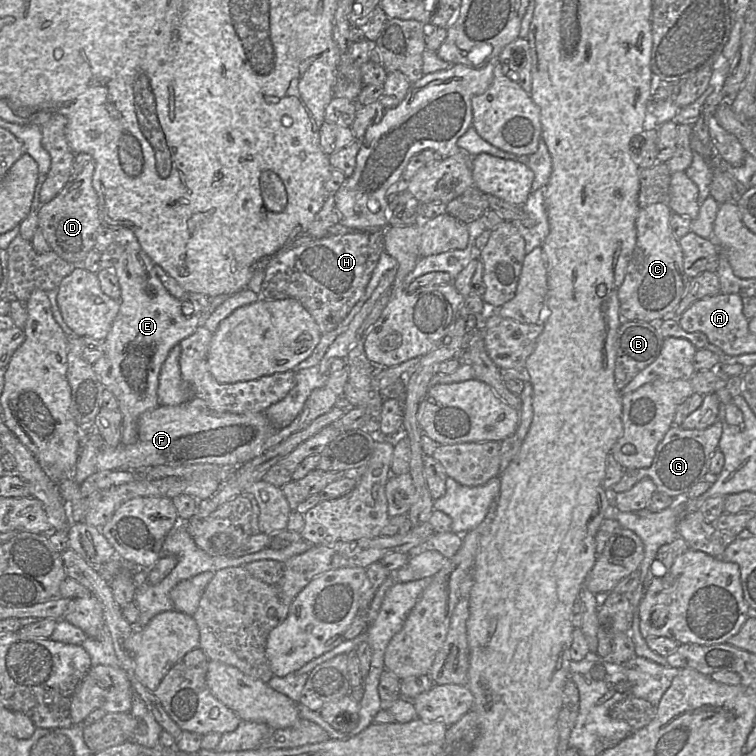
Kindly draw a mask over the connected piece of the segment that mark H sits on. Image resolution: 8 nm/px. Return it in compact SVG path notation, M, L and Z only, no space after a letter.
M385 229L327 235L273 258L265 269L260 298L296 299L312 315L321 334L335 330L361 299L384 251Z

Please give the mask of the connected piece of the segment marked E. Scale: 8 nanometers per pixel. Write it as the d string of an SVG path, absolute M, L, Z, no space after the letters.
M128 228L114 230L113 241L101 253L101 269L112 270L119 280L120 309L104 340L103 355L92 366L101 383L118 401L122 413L123 445L136 442L139 416L159 405L159 375L170 350L202 324L199 314L183 315L181 301L166 290L154 271L154 265Z

